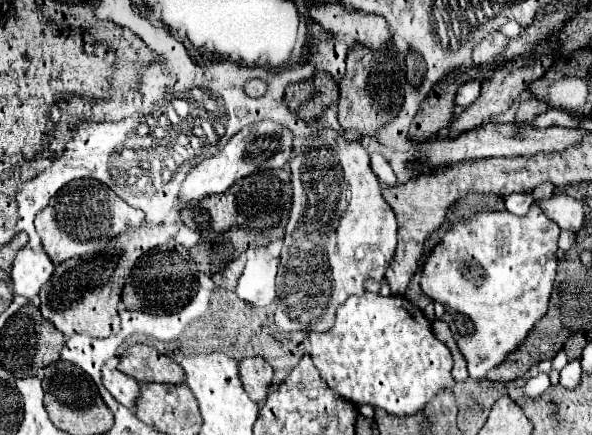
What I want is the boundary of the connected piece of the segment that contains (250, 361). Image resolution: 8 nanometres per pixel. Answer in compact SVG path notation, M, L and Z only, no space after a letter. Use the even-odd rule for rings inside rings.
M245 357L239 363L241 383L253 401L263 401L273 381L273 367L263 357Z

